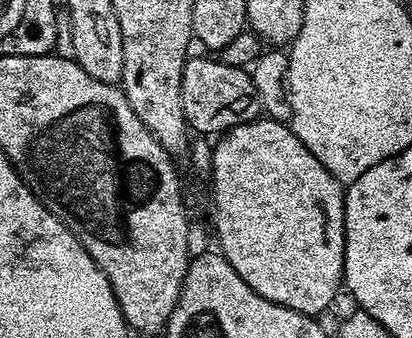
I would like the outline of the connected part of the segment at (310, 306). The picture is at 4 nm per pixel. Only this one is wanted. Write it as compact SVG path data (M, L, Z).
M268 117L228 129L212 146L211 193L218 250L249 287L279 306L320 316L343 287L344 186L329 174L290 126Z

